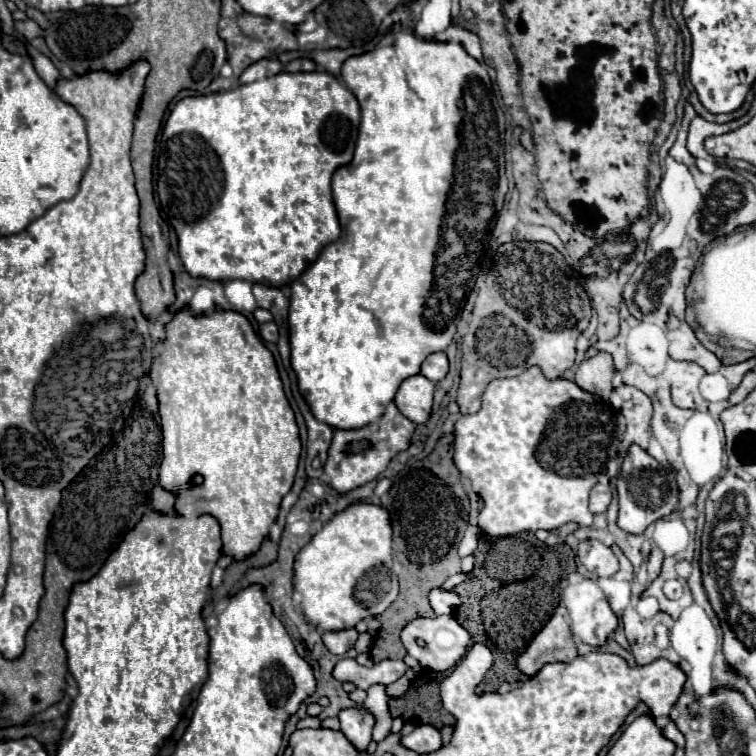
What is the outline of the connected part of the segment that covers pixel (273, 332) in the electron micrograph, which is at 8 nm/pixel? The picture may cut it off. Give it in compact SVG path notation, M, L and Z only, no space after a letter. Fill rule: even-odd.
M269 321L269 323L261 323L259 325L259 333L261 333L261 337L265 339L265 341L277 341L277 325L273 323L273 321Z

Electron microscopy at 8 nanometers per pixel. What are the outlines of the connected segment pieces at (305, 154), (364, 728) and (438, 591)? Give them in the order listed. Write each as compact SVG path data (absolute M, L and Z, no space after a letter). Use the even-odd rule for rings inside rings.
M281 71L275 77L267 77L267 79L249 83L249 85L241 85L235 91L221 91L221 93L203 95L203 97L181 99L173 107L171 115L167 117L163 133L161 133L159 157L157 157L157 195L159 195L161 211L165 213L165 217L169 219L171 227L177 233L179 257L187 273L195 279L199 277L205 277L211 281L241 279L249 283L261 283L267 287L283 287L289 281L297 279L317 259L319 251L327 243L333 243L339 239L341 227L337 221L333 195L331 195L331 177L339 167L347 165L353 159L357 129L359 129L359 103L355 95L347 87L343 87L343 83L339 83L337 77L325 71L313 71L313 73Z
M353 707L353 709L345 709L339 713L339 721L341 721L341 733L345 733L345 737L349 737L351 745L357 751L365 751L371 743L371 731L373 731L373 715L369 711L365 711L363 707Z
M441 587L432 589L428 600L436 615L452 614L461 604L461 599L454 590L445 591Z

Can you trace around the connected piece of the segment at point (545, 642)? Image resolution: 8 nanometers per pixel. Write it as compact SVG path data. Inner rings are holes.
M555 613L547 625L533 637L525 653L517 657L517 669L529 677L547 663L571 663L577 657L577 647L567 621Z

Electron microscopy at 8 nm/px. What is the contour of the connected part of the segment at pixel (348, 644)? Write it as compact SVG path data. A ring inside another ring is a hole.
M343 629L335 633L323 633L323 643L333 655L345 655L349 649L357 643L357 631L355 629Z

